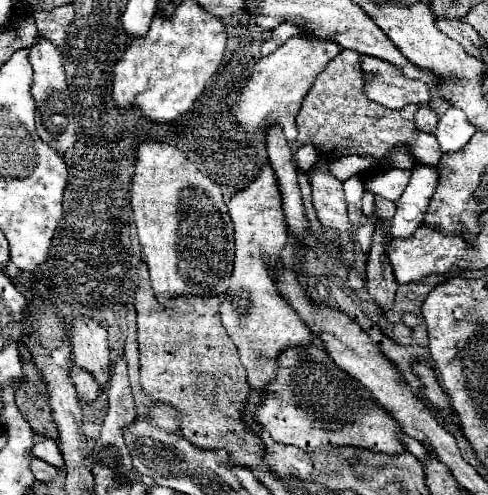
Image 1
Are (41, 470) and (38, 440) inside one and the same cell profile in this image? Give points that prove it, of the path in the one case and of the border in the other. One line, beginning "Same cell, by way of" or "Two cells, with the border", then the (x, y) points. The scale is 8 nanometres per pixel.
Two cells, with the border (34, 457), (40, 458), (41, 460), (44, 460), (45, 462), (51, 464), (51, 466), (60, 469)

